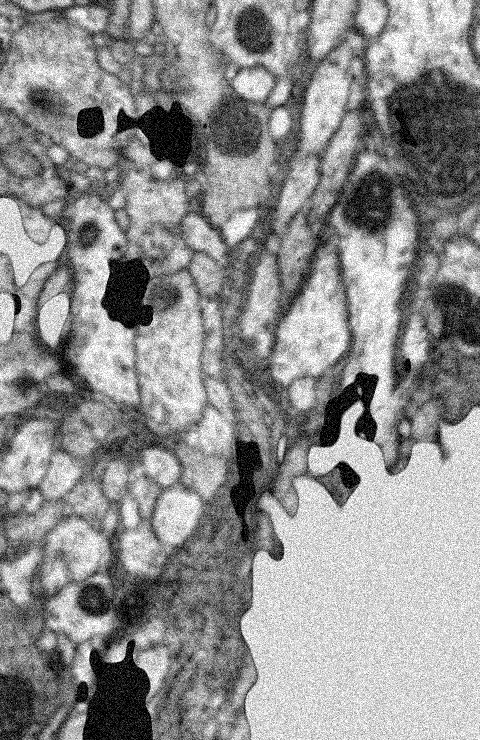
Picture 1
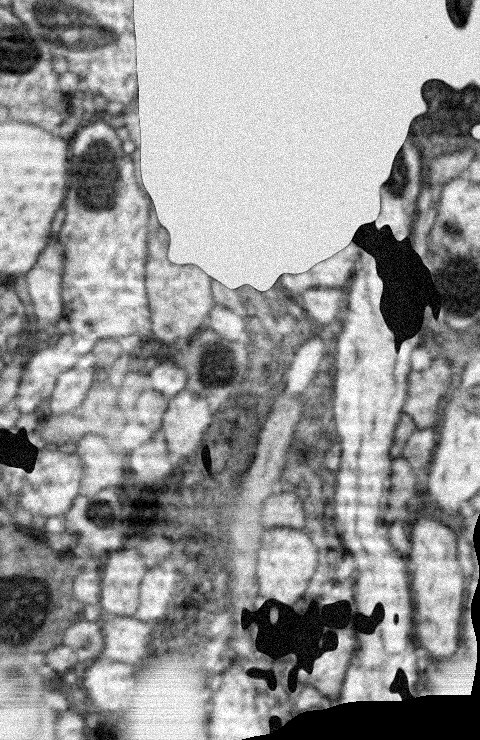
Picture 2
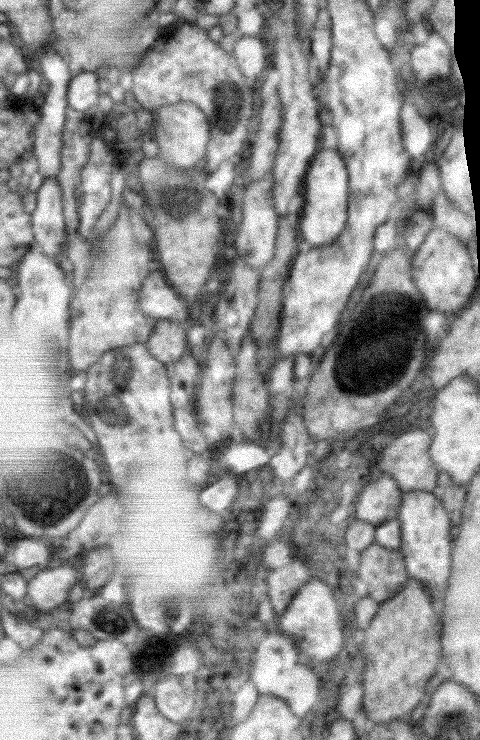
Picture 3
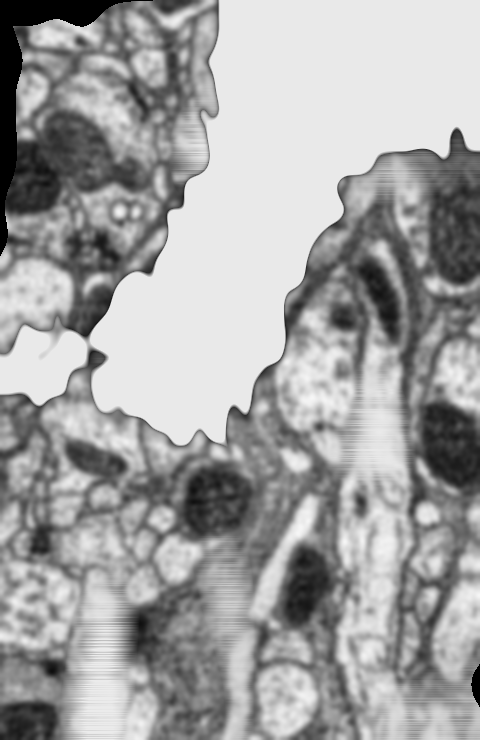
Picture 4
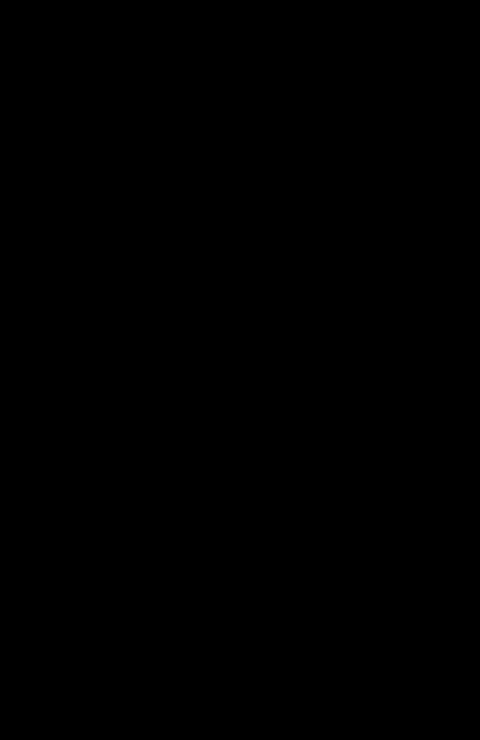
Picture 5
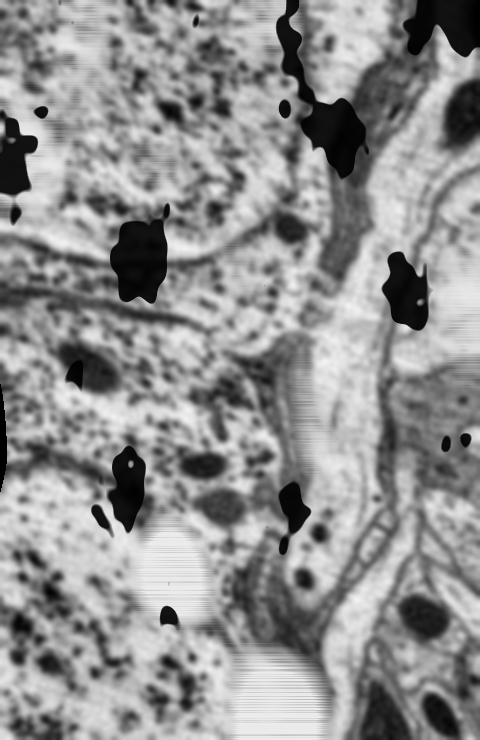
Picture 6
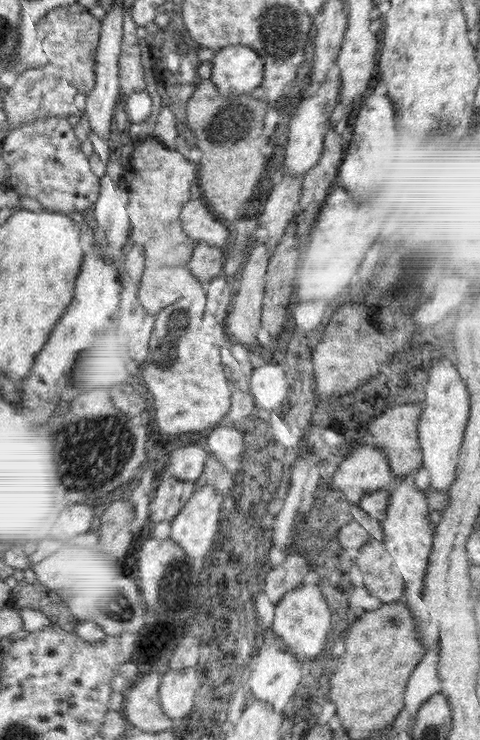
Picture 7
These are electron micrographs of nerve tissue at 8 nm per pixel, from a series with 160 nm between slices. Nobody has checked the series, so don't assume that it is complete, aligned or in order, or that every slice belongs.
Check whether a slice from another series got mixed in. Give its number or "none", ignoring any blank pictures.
6

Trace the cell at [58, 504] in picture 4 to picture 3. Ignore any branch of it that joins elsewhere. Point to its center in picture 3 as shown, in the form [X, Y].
[31, 557]

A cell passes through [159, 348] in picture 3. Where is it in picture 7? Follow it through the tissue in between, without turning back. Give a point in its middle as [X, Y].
[206, 263]

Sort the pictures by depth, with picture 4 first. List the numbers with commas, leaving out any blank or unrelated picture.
4, 2, 1, 7, 3

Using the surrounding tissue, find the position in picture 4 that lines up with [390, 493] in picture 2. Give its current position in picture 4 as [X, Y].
[395, 637]

